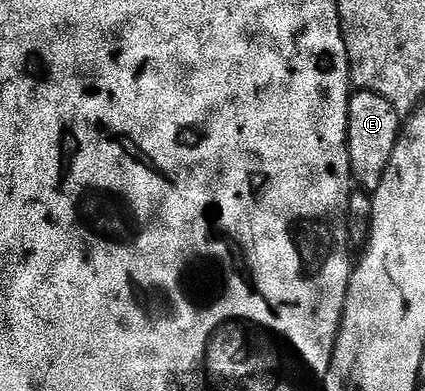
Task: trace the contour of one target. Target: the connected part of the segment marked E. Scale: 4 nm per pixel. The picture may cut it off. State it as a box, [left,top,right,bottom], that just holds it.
[348,90,402,192]

